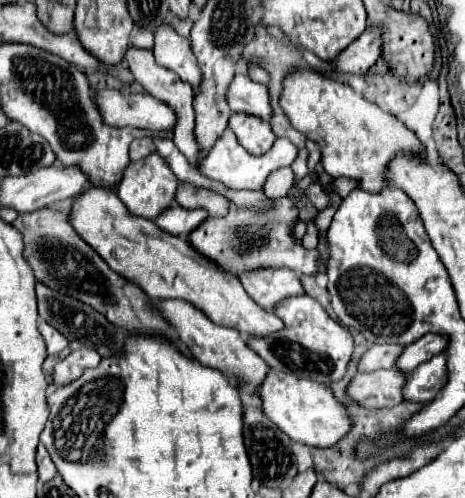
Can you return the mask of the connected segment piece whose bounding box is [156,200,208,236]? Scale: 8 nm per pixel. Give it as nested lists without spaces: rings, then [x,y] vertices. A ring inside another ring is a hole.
[[[176,200],[170,204],[170,208],[166,208],[166,212],[162,212],[156,218],[156,224],[176,236],[186,236],[188,232],[194,230],[194,226],[198,226],[200,222],[204,222],[208,218],[206,210],[186,210],[182,206],[176,204]]]

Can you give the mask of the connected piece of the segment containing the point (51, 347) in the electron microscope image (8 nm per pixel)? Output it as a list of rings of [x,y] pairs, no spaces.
[[[46,324],[46,328],[40,328],[40,332],[42,332],[44,340],[46,340],[48,354],[58,354],[60,350],[64,350],[64,348],[68,346],[68,340],[66,340],[66,336],[62,336],[62,334],[60,334],[58,330],[54,330],[52,326],[48,328],[48,324]]]

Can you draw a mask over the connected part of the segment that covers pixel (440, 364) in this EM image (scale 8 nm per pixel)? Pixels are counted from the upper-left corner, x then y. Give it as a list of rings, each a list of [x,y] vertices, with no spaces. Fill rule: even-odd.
[[[440,352],[412,370],[404,386],[404,398],[412,402],[432,402],[440,394],[444,382],[448,382],[446,352]]]

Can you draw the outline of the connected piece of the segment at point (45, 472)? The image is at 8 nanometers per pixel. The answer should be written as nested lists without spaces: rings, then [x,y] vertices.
[[[44,444],[38,446],[36,464],[38,464],[38,472],[40,472],[40,482],[48,482],[48,480],[54,476],[56,466],[52,464],[52,460],[50,460],[50,456],[48,456],[48,452],[46,452],[46,448],[44,448]]]

